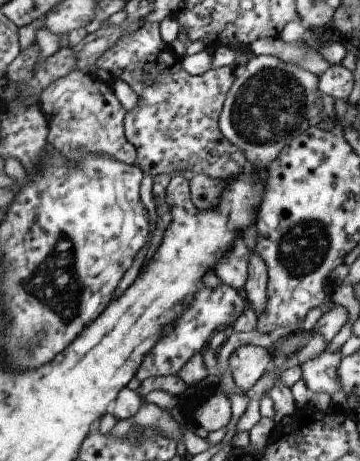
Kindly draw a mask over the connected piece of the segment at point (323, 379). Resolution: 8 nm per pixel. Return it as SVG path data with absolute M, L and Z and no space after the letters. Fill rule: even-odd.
M326 348L313 360L300 364L303 371L302 379L312 394L327 393L332 397L343 391L337 376L341 359L340 351L331 352Z

